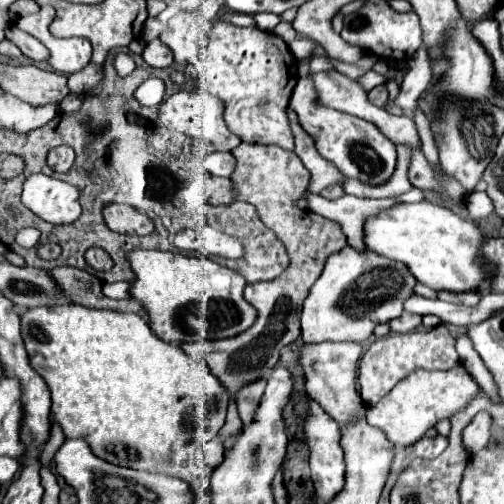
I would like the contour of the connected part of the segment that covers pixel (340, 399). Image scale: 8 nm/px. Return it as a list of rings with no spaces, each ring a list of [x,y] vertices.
[[[318,343],[318,345],[306,345],[302,349],[300,365],[308,377],[306,391],[314,401],[322,405],[322,409],[338,425],[348,425],[350,421],[364,417],[364,403],[360,393],[356,391],[356,371],[360,357],[362,357],[360,343]]]

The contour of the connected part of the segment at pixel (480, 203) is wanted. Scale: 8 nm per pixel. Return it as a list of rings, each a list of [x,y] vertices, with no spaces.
[[[474,191],[468,199],[468,211],[470,211],[470,219],[472,221],[480,221],[484,217],[488,217],[492,211],[494,211],[494,203],[492,199],[488,197],[488,193],[478,193]]]

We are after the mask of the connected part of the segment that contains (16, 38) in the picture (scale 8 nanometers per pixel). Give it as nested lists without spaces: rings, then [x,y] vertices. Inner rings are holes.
[[[6,27],[6,37],[10,41],[14,41],[26,57],[30,57],[34,61],[48,61],[48,49],[34,37],[30,37],[28,33],[24,33],[16,27]]]

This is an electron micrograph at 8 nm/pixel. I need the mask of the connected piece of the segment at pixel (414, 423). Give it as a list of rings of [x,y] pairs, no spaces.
[[[460,363],[448,371],[414,369],[414,373],[398,381],[398,385],[378,405],[368,407],[366,419],[374,427],[382,429],[392,443],[396,443],[398,447],[408,447],[422,439],[426,431],[432,429],[440,419],[450,419],[454,413],[466,409],[476,393],[478,383]]]

